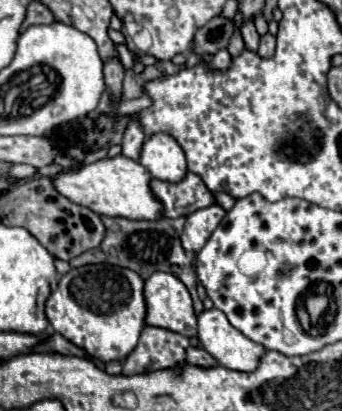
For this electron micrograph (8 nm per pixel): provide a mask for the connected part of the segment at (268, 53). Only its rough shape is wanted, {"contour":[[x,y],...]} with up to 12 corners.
{"contour":[[266,33],[260,37],[258,55],[272,57],[276,37]]}

